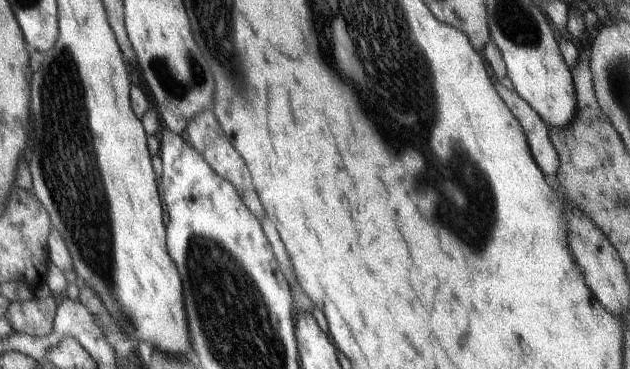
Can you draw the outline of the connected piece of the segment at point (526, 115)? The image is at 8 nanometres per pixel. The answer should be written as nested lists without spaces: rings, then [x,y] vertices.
[[[492,79],[493,86],[512,115],[522,126],[526,143],[532,159],[538,164],[542,173],[554,178],[559,166],[559,157],[549,140],[549,128],[545,121],[515,91],[508,91],[502,83]]]

